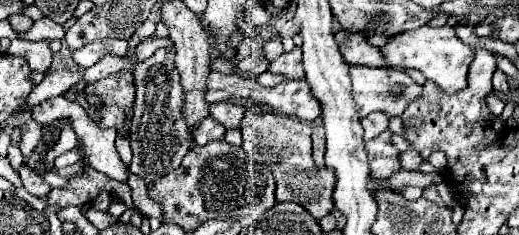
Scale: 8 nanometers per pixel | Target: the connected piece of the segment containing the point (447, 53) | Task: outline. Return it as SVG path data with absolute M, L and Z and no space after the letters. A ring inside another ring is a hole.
M422 26L412 32L402 32L402 36L390 36L390 40L380 48L380 52L388 66L420 70L426 78L434 80L440 88L444 88L450 94L466 86L468 64L474 58L474 50L454 34L452 26L442 26L442 28Z

